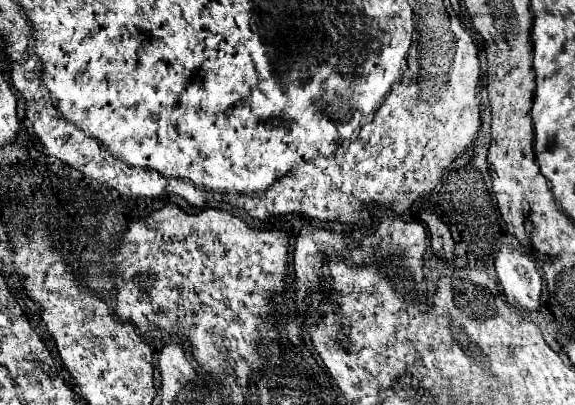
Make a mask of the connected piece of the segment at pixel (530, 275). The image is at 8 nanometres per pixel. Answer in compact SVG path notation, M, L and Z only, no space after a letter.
M502 244L494 260L504 296L512 306L536 312L540 306L542 278L534 262L512 244Z

